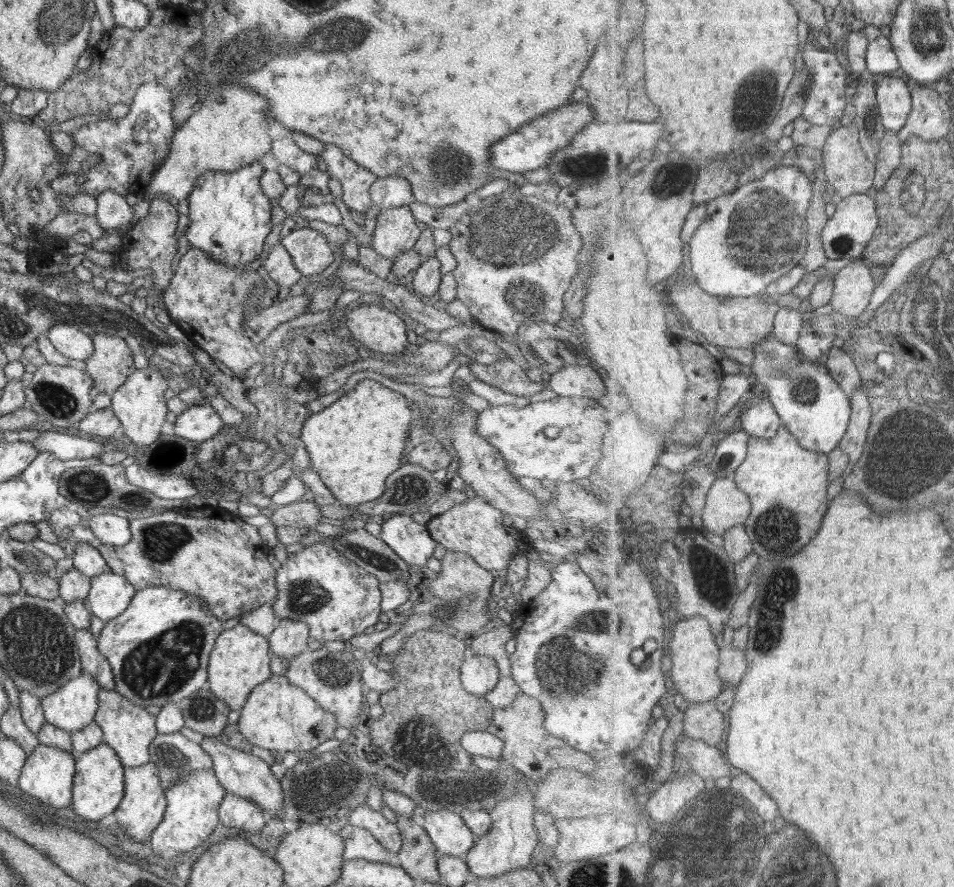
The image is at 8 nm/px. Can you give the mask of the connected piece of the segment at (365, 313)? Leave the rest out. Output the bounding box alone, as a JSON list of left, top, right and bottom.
[346,305,410,354]

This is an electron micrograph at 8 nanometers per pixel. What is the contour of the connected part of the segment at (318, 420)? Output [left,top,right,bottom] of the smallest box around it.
[299,379,417,508]

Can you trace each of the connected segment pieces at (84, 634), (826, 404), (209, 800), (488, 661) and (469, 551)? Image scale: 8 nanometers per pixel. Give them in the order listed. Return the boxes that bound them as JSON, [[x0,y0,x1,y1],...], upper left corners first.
[[76,630,115,691],[748,335,853,453],[151,769,226,859],[460,655,498,698],[425,495,533,573]]

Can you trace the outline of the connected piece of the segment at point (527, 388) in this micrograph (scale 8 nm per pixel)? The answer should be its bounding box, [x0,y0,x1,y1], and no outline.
[468,358,544,399]

